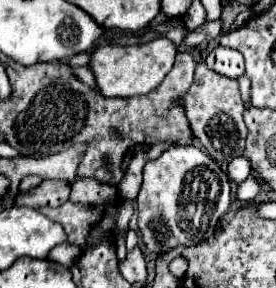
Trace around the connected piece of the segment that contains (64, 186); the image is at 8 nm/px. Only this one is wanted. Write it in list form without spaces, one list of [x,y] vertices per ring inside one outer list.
[[[42,180],[40,186],[32,188],[26,194],[16,196],[18,206],[30,206],[30,208],[58,208],[70,198],[70,182],[64,180]]]

